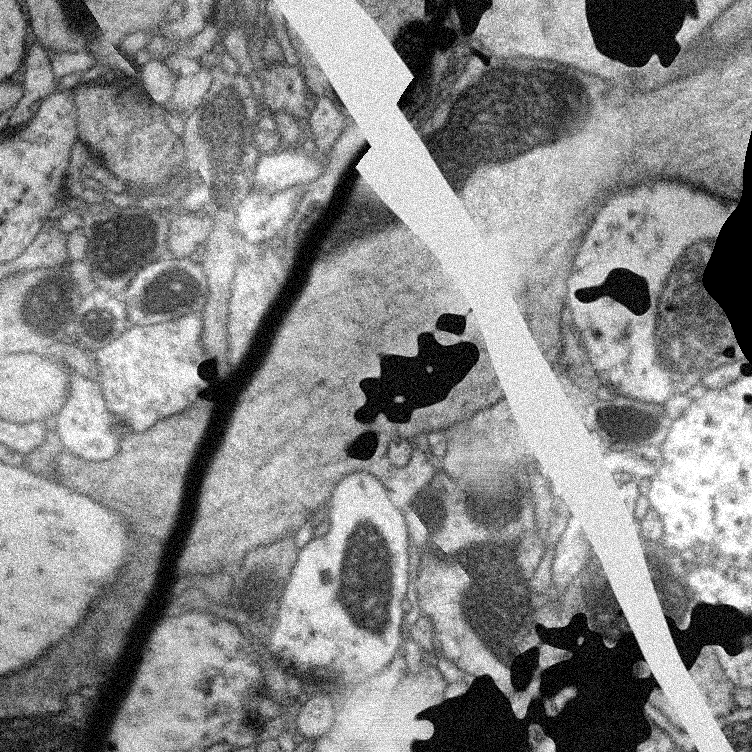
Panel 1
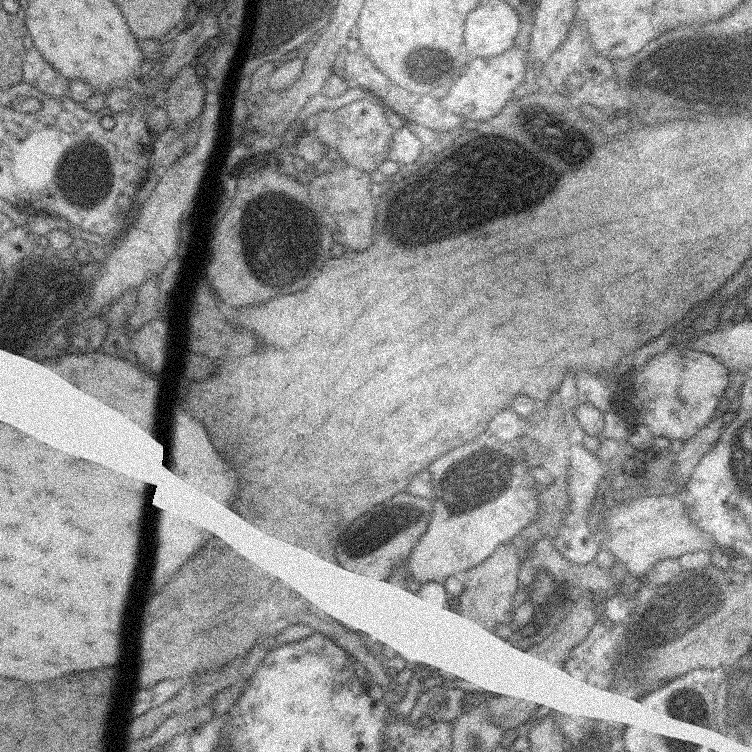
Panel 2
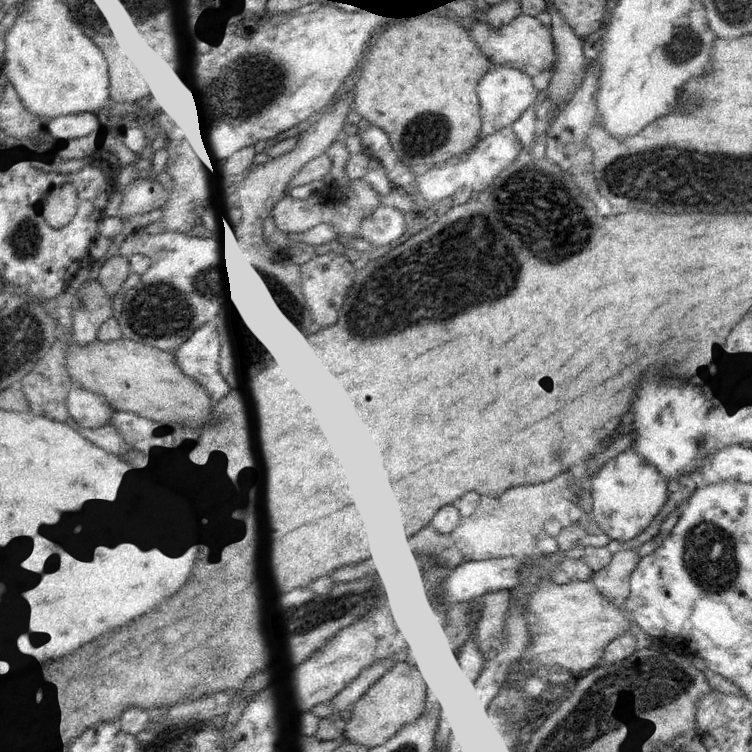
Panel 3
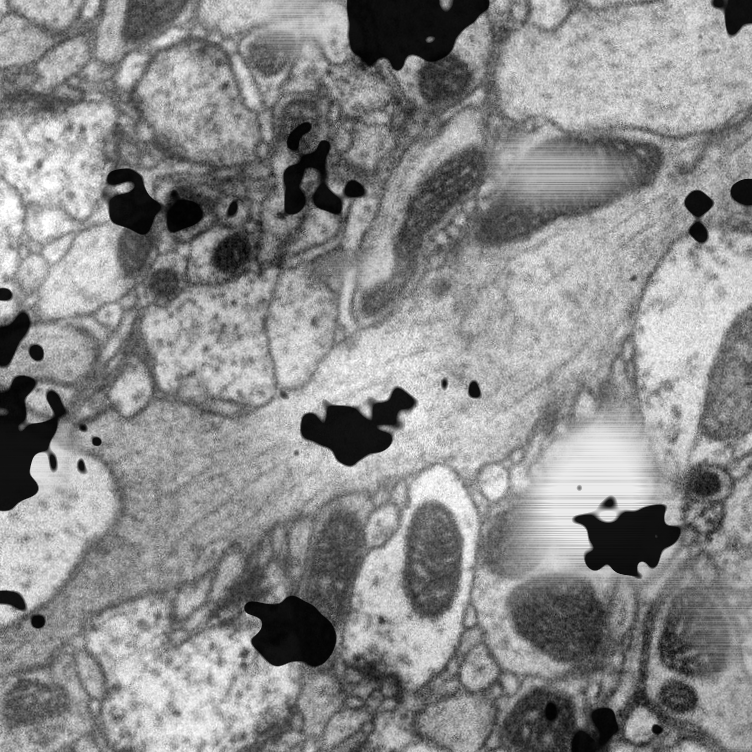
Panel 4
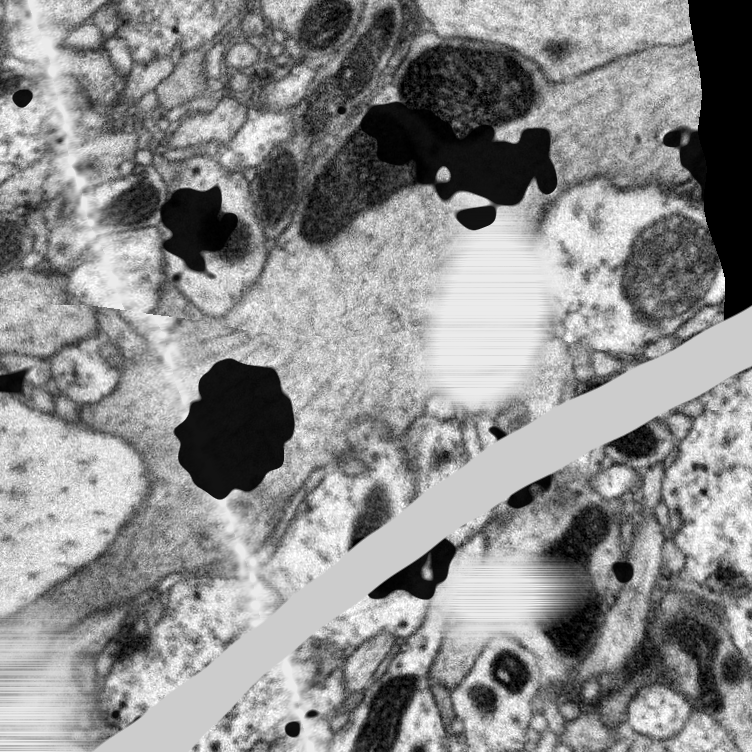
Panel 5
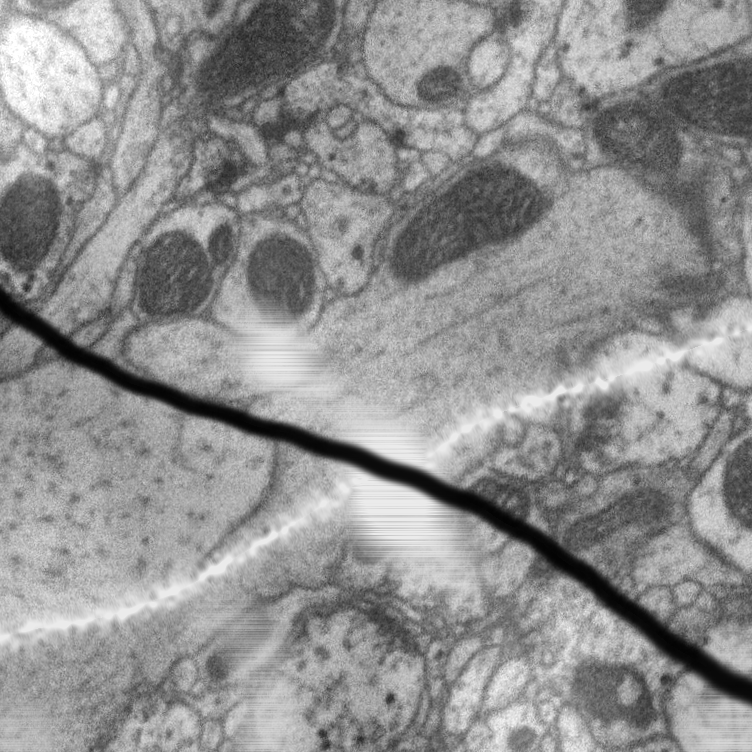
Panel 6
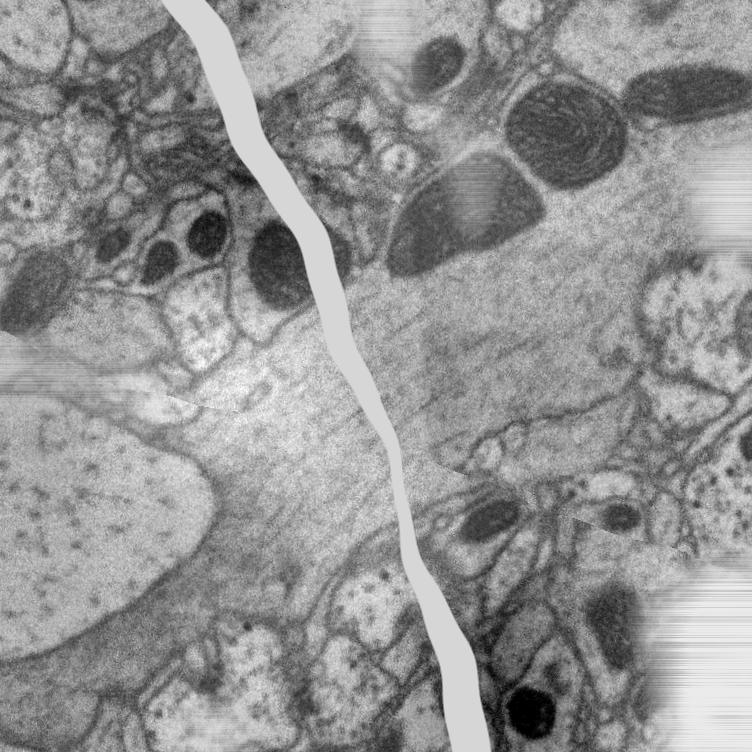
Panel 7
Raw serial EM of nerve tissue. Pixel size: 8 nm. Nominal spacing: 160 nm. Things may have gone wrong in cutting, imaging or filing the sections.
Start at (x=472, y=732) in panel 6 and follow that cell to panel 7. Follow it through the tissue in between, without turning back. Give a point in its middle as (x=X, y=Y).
(x=612, y=738)

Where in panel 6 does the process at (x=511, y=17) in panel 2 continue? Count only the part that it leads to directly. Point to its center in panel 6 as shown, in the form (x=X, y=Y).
(x=489, y=59)

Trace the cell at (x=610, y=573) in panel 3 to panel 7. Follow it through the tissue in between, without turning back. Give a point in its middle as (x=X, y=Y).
(x=666, y=513)

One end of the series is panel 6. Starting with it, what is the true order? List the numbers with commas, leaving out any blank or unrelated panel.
6, 2, 3, 7, 5, 1, 4

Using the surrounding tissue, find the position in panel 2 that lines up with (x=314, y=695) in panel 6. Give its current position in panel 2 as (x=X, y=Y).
(x=277, y=732)

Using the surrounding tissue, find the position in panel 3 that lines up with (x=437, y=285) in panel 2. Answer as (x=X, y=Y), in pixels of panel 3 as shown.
(x=399, y=372)

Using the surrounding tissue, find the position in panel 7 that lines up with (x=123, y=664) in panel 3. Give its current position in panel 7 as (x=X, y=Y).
(x=177, y=629)

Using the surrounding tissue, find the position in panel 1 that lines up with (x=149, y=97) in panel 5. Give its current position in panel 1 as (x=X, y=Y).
(x=185, y=171)

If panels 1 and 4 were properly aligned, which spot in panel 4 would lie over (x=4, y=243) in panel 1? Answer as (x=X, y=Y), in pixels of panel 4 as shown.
(x=72, y=206)

